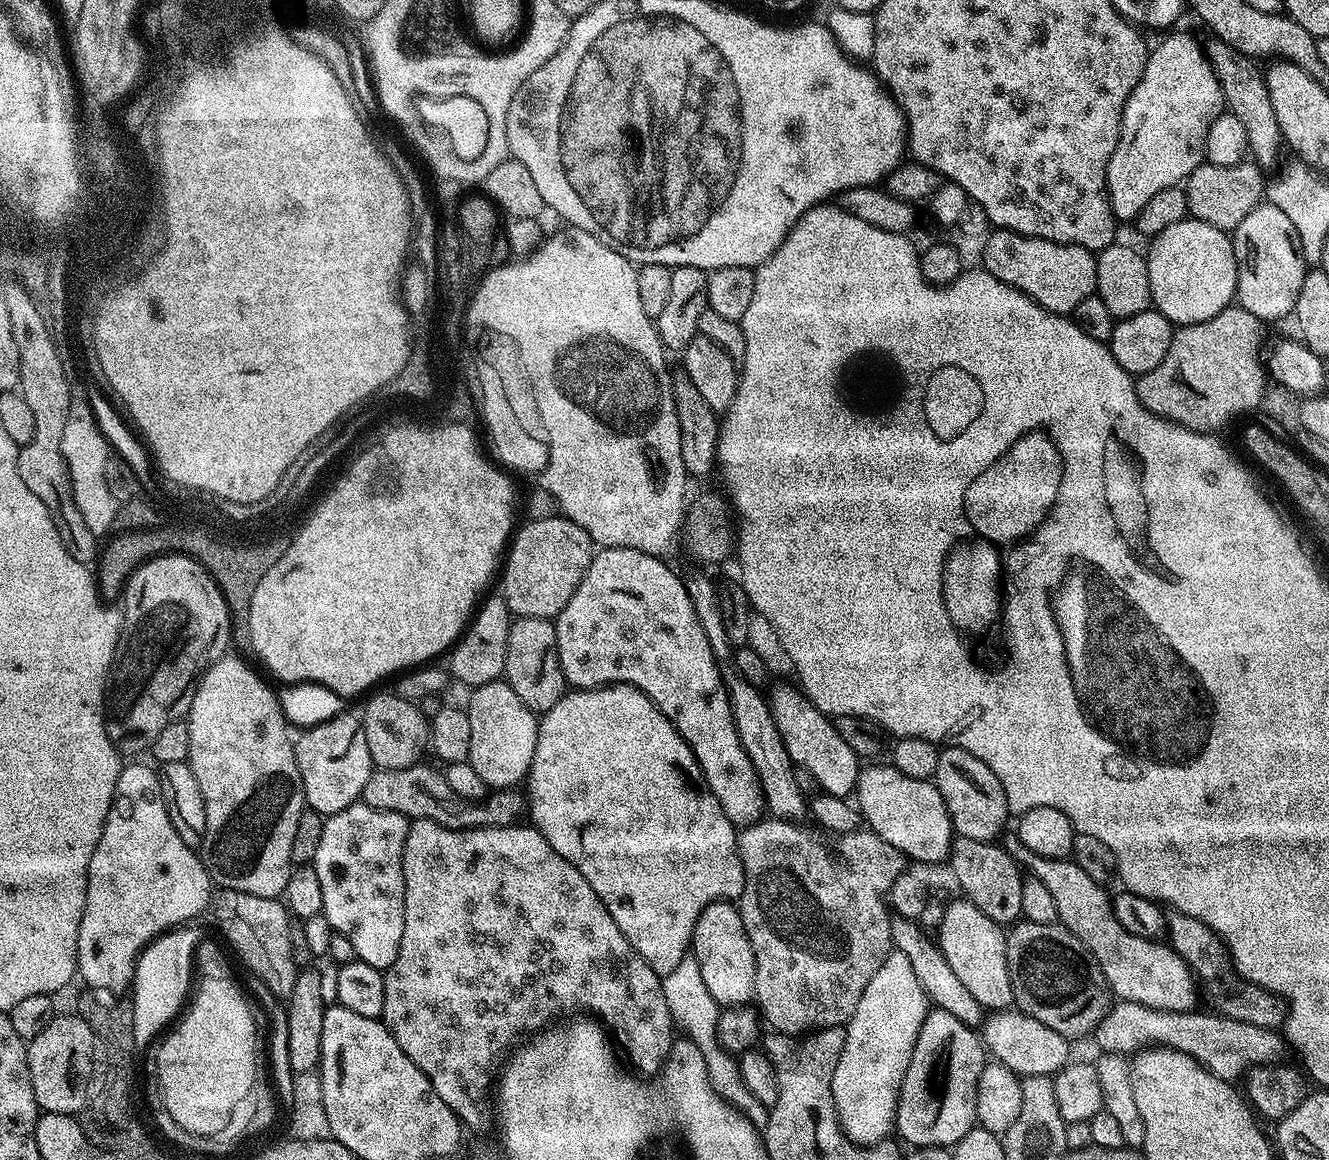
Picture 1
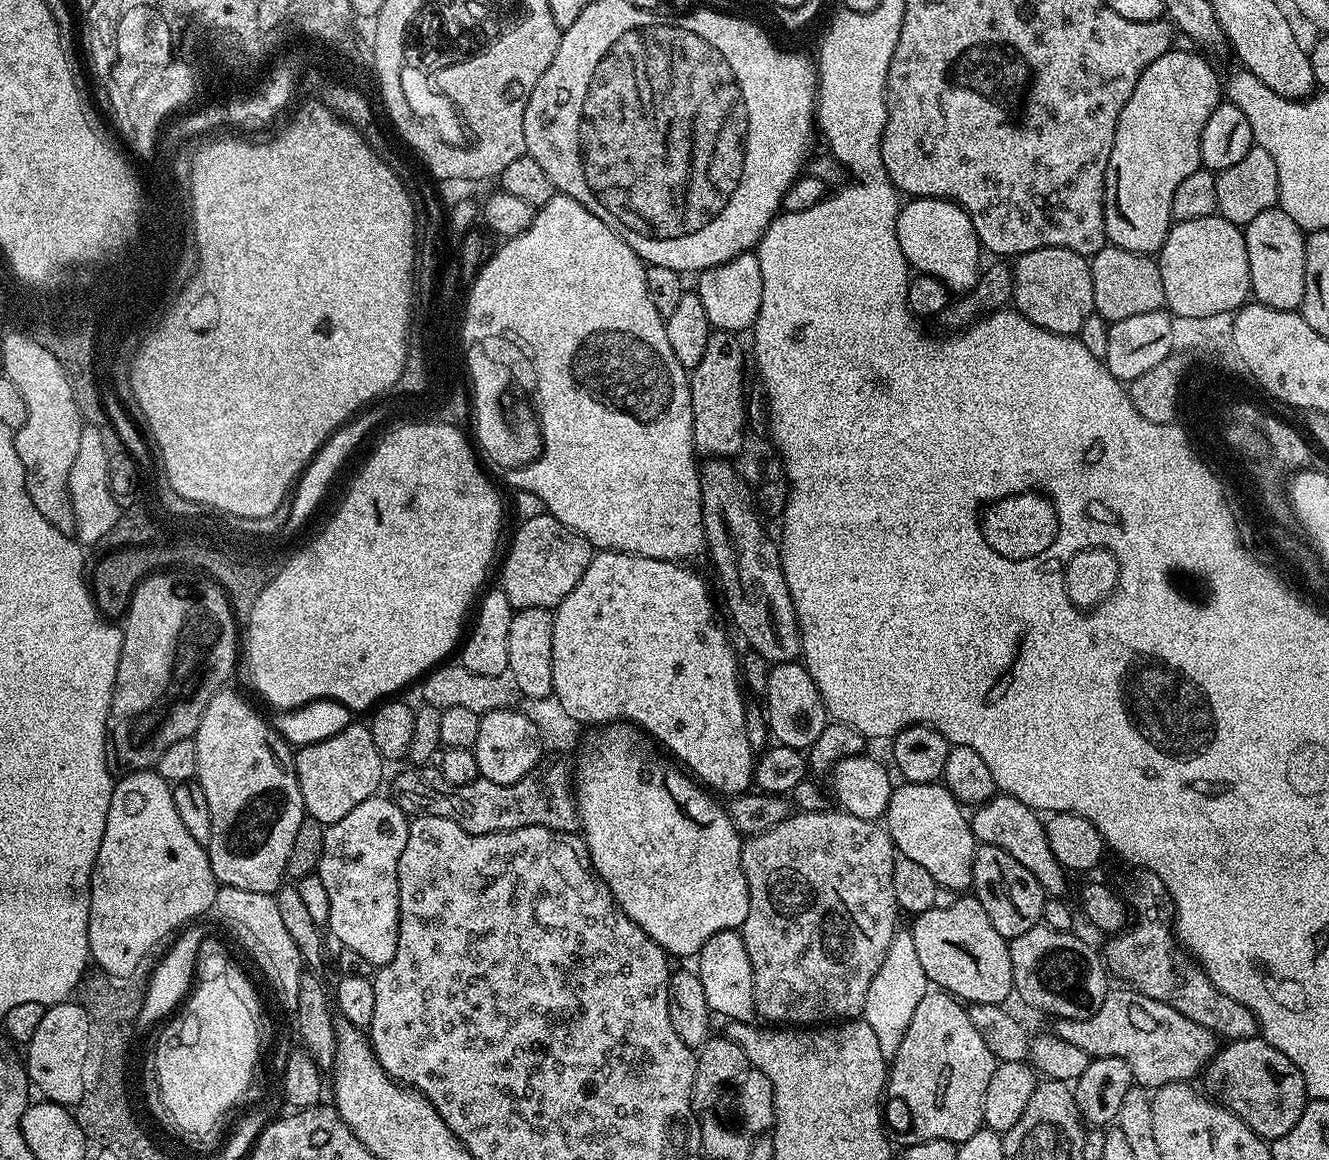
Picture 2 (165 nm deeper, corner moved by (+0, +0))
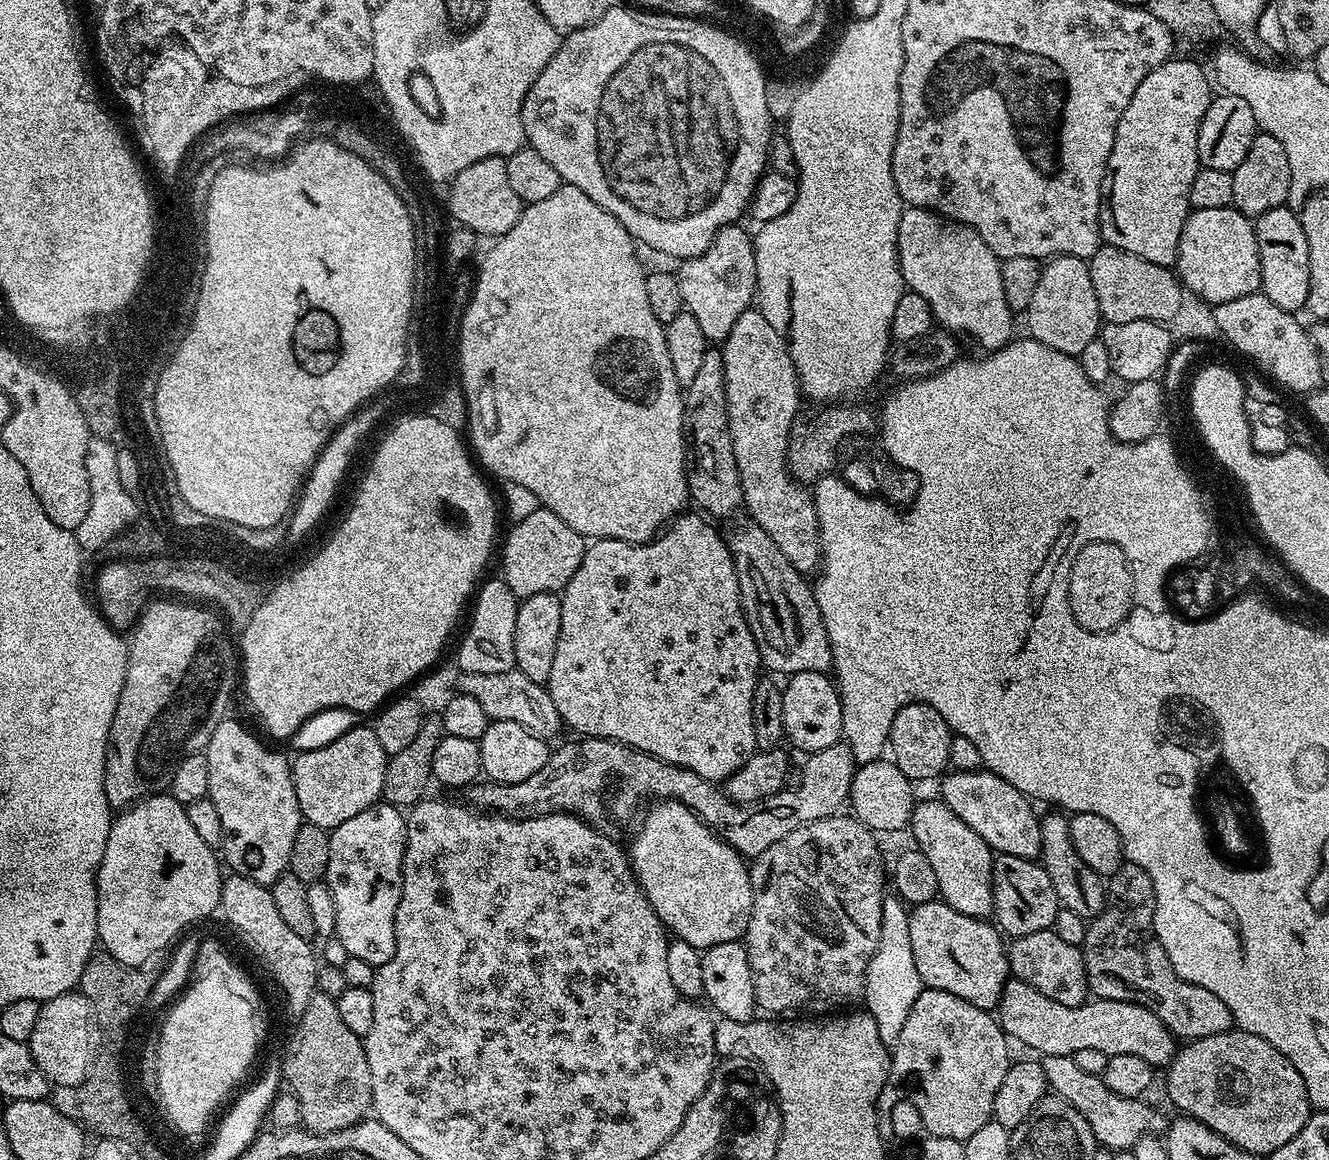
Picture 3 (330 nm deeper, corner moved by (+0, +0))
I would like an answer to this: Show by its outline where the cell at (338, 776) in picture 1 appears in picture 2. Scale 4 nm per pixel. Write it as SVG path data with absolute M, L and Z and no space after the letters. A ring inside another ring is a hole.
M350 723L346 730L338 730L334 738L305 744L295 753L294 759L304 811L319 824L327 826L338 822L338 818L346 818L358 802L366 802L366 798L381 791L380 779L386 764L378 746L374 746L372 729L367 723Z

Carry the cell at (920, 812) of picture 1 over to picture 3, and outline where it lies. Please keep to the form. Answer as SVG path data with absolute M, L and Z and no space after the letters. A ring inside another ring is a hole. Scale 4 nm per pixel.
M939 799L924 800L912 809L910 833L916 839L915 847L934 866L938 878L938 896L945 904L967 916L988 918L992 911L992 861L994 853L988 843L958 814L954 814Z

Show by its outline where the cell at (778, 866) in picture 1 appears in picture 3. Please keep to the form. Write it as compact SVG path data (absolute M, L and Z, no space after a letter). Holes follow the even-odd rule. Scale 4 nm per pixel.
M837 814L826 819L818 819L812 823L803 824L796 830L792 830L786 838L780 839L778 842L774 843L770 848L762 853L762 855L755 857L751 866L749 867L749 876L751 878L752 886L752 913L750 914L750 922L748 923L748 928L745 930L742 937L742 943L746 951L748 951L748 961L750 962L750 970L752 971L752 981L754 982L754 994L756 995L756 1007L757 1009L763 1010L765 1008L765 1013L776 1014L772 1012L784 1012L780 1014L832 1014L837 1010L835 1008L840 1008L843 1004L848 1004L852 999L859 997L864 991L864 979L866 978L866 970L868 969L868 963L872 955L876 953L876 947L881 938L881 922L882 922L882 910L884 909L884 901L886 899L886 893L884 893L884 880L886 884L886 868L882 866L882 860L880 858L880 852L878 850L878 844L876 842L877 837L871 829L865 827L860 820L857 820L854 816L850 814Z

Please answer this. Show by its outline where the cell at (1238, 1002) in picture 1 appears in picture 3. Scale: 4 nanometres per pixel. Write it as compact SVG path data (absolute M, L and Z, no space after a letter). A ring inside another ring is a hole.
M1125 862L1107 881L1106 889L1104 910L1089 923L1082 945L1091 995L1102 1000L1126 1000L1141 992L1172 1035L1185 1041L1229 1031L1234 1024L1230 1006L1218 994L1186 982L1172 968L1154 930L1156 891L1150 874L1142 866Z

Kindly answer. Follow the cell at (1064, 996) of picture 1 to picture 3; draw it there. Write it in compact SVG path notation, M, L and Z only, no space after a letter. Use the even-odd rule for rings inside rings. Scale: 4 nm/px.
M1049 930L1017 936L1007 945L1006 951L1011 975L1034 986L1038 994L1046 994L1046 998L1054 998L1054 1002L1062 1002L1062 1006L1079 1006L1089 999L1083 951L1077 945L1058 938L1056 932Z

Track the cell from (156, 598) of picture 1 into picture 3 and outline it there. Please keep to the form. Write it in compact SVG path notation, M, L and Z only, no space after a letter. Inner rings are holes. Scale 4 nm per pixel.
M180 598L159 599L144 605L127 641L126 678L108 731L108 757L104 767L106 798L113 810L127 809L149 794L163 793L171 785L177 762L207 749L210 734L214 734L225 715L224 707L232 692L232 675L238 672L238 656L234 644L228 641L229 629L211 607Z

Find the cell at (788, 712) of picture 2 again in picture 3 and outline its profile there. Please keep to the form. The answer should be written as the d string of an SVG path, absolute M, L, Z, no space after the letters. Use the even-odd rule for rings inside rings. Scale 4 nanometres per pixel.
M793 672L787 677L788 685L782 688L782 726L787 743L801 748L804 754L811 754L818 750L826 750L826 746L841 743L842 733L842 702L840 692L836 688L833 677L822 672Z

